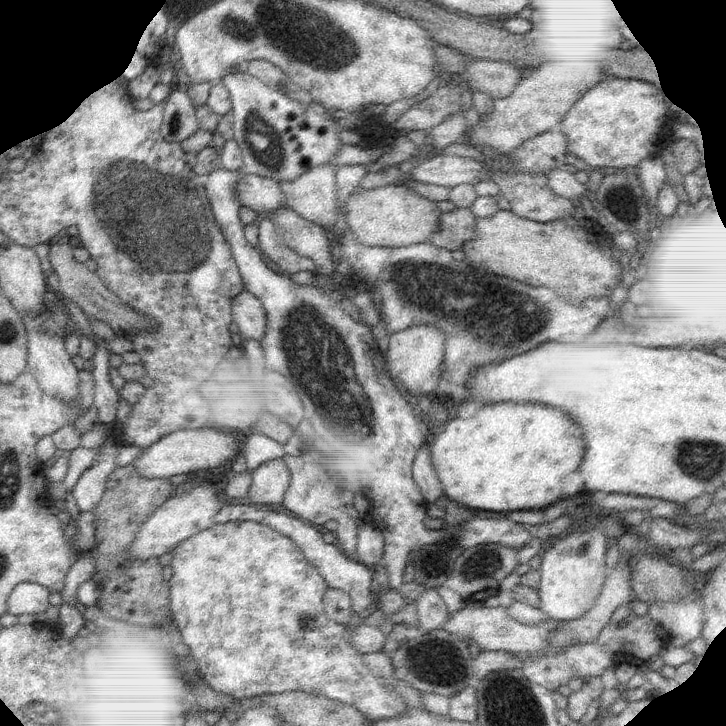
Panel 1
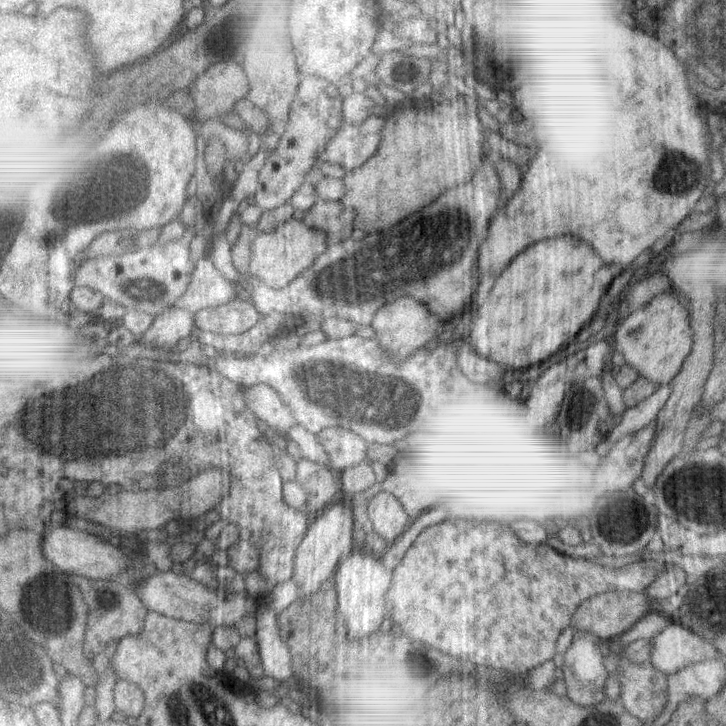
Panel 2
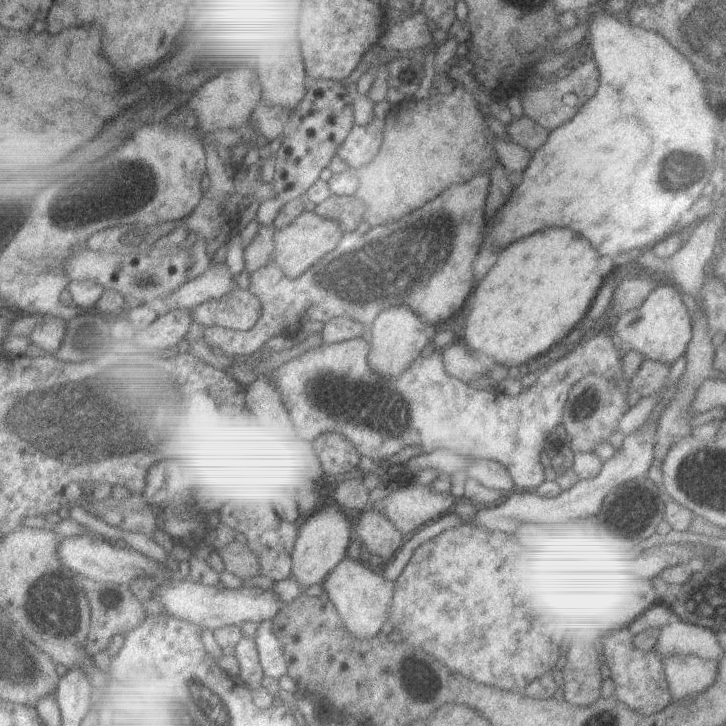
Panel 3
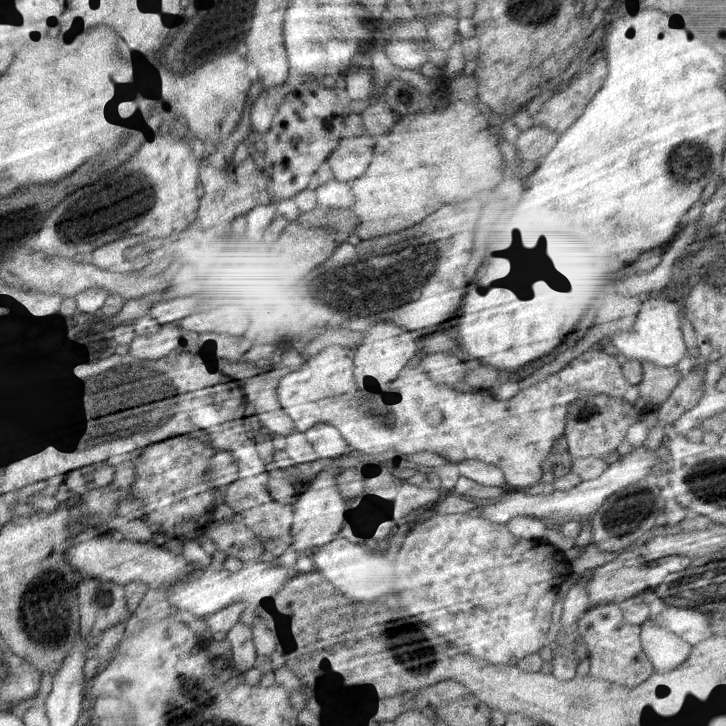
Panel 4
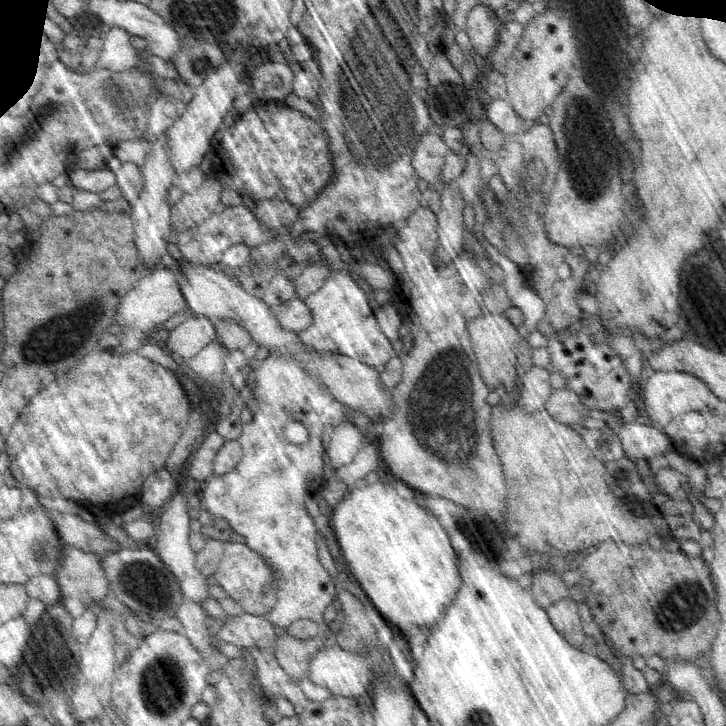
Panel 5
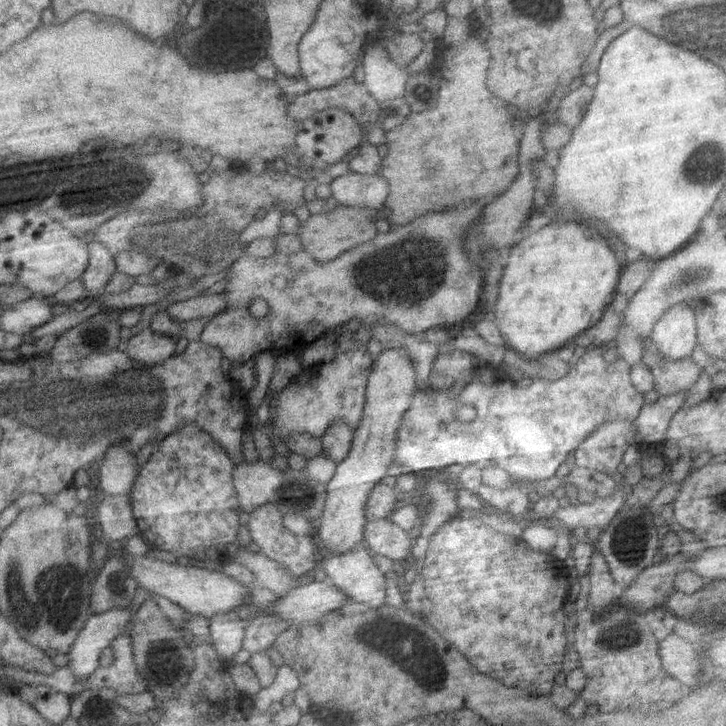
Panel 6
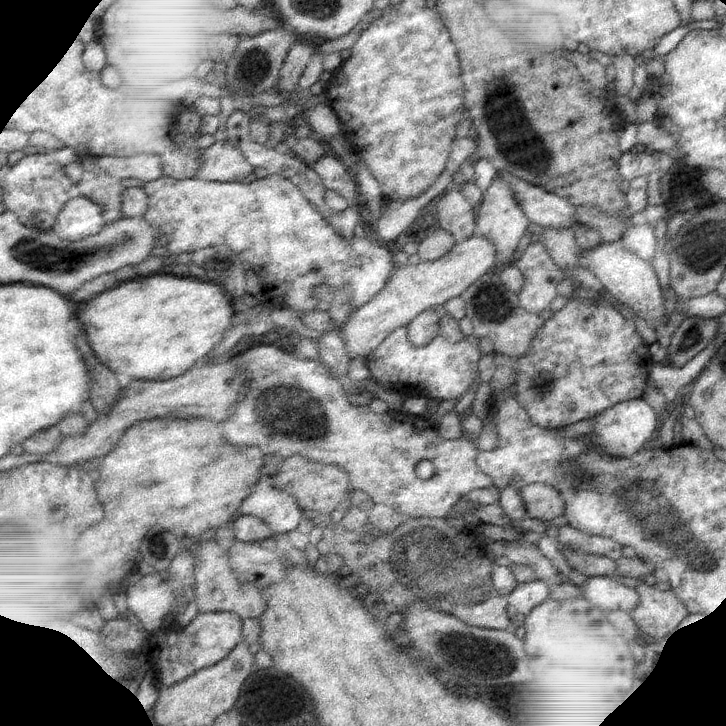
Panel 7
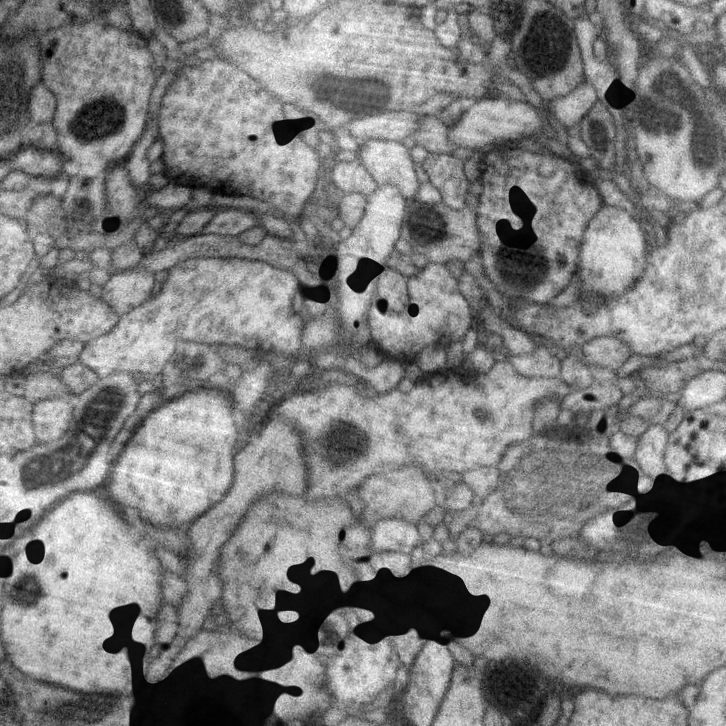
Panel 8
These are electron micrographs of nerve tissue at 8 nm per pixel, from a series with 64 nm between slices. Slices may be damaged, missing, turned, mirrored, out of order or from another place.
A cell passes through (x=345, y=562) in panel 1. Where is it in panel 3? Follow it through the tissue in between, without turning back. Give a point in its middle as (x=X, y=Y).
(x=633, y=461)

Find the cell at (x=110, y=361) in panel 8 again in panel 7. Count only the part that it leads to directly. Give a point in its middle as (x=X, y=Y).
(x=268, y=223)

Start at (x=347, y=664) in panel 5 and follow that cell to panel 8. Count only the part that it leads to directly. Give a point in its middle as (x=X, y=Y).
(x=50, y=417)

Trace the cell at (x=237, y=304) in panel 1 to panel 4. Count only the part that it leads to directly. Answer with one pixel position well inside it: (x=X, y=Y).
(x=260, y=391)

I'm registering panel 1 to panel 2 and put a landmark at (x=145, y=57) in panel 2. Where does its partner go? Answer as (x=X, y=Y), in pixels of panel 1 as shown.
(x=444, y=7)

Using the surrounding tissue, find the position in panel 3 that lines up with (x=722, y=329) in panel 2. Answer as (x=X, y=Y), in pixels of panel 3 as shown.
(x=720, y=320)

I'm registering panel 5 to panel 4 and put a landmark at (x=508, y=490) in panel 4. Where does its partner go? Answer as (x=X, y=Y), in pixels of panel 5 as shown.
(x=202, y=480)

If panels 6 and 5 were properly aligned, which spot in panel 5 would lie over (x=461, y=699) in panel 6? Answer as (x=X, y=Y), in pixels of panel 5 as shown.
(x=12, y=372)

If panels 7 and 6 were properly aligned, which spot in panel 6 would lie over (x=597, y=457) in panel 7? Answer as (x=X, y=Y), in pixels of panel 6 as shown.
(x=125, y=420)

